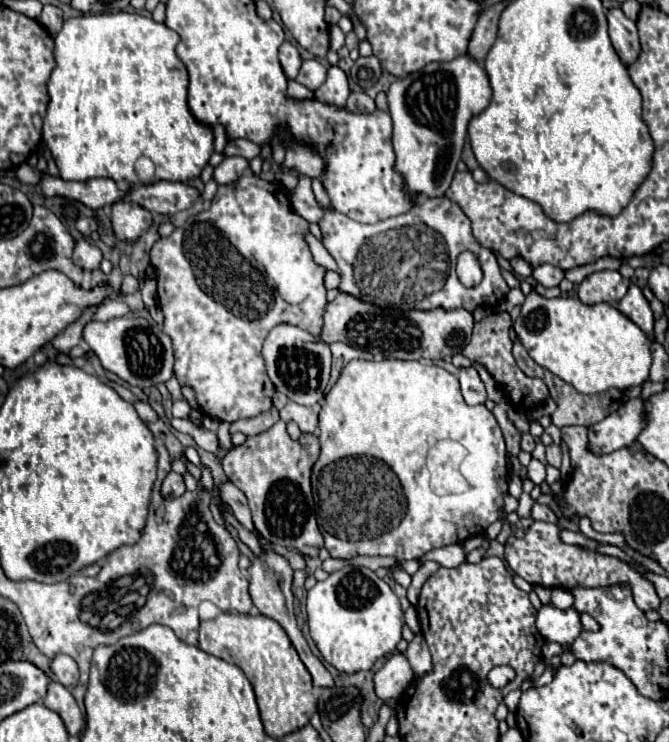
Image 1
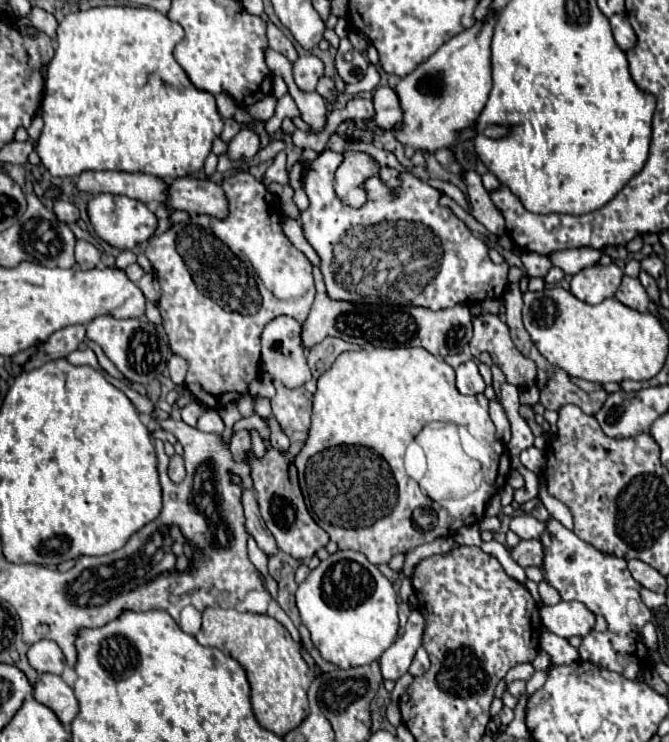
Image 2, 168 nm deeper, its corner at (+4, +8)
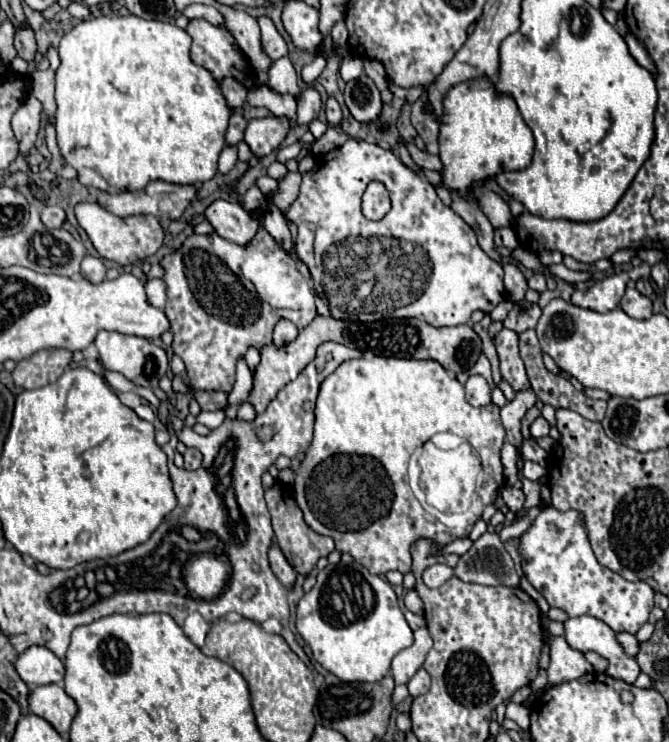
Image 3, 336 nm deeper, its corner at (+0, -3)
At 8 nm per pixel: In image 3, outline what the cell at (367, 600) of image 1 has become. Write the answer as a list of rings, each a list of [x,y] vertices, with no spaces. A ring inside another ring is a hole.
[[[356,561],[326,565],[318,573],[312,591],[298,601],[296,629],[314,649],[314,659],[348,683],[382,679],[392,657],[414,643],[392,585]]]

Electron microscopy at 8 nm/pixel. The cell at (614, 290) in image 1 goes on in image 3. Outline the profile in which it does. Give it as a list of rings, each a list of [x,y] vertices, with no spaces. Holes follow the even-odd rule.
[[[618,273],[618,275],[610,275],[602,281],[596,281],[594,285],[590,285],[586,291],[576,289],[572,293],[572,303],[584,309],[592,309],[598,313],[606,313],[618,307],[624,289],[626,289],[628,277]]]

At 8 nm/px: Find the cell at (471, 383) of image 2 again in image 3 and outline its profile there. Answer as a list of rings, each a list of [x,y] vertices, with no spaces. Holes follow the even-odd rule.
[[[472,375],[466,381],[464,389],[466,389],[466,399],[468,399],[470,405],[480,407],[480,405],[488,405],[490,403],[490,387],[488,387],[488,383],[486,383],[484,377]]]

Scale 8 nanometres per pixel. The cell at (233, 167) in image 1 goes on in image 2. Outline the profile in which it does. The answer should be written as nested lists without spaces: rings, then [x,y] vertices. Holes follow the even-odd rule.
[[[242,128],[228,144],[228,156],[232,160],[248,160],[260,148],[260,136],[252,128]]]

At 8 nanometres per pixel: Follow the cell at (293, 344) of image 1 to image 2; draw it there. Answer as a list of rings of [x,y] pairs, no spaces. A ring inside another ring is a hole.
[[[290,316],[274,318],[262,332],[262,366],[272,380],[280,380],[288,388],[298,388],[310,380],[310,368],[306,364],[306,350],[302,348],[300,332],[300,322]]]

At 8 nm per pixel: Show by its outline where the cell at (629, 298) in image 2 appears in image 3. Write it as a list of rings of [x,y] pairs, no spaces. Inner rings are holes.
[[[626,289],[626,295],[620,301],[620,309],[634,319],[650,319],[652,317],[652,301],[638,293],[636,289]]]

